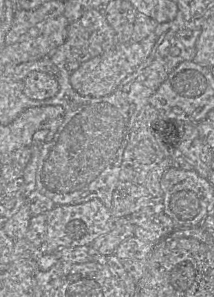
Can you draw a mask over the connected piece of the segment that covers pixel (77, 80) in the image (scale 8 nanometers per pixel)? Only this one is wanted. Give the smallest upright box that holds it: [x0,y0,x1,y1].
[70,43,144,96]

